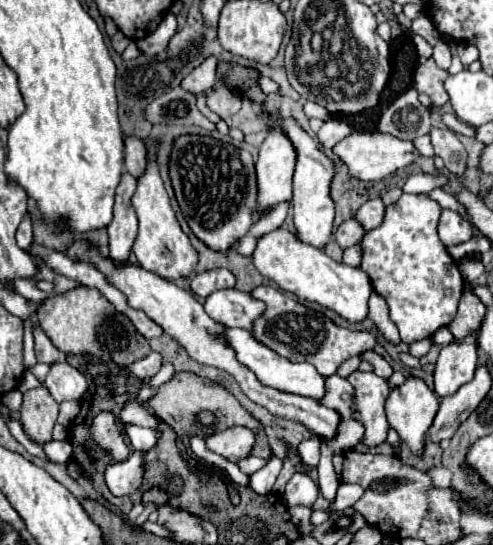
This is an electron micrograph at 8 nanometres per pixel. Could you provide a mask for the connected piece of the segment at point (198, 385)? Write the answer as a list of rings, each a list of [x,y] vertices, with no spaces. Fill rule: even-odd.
[[[177,372],[169,382],[165,382],[163,386],[159,386],[157,394],[153,398],[149,398],[149,408],[157,414],[157,418],[165,420],[179,436],[183,436],[185,432],[191,430],[191,418],[199,412],[199,410],[211,410],[215,416],[217,416],[217,426],[219,430],[227,430],[229,426],[245,426],[249,430],[253,430],[255,434],[261,432],[261,436],[257,436],[257,442],[255,442],[255,448],[253,448],[253,454],[255,456],[263,456],[263,458],[269,458],[271,456],[271,448],[267,444],[267,438],[263,434],[263,426],[261,422],[257,422],[237,400],[231,392],[227,392],[223,386],[207,380],[207,378],[201,378],[193,372]]]

